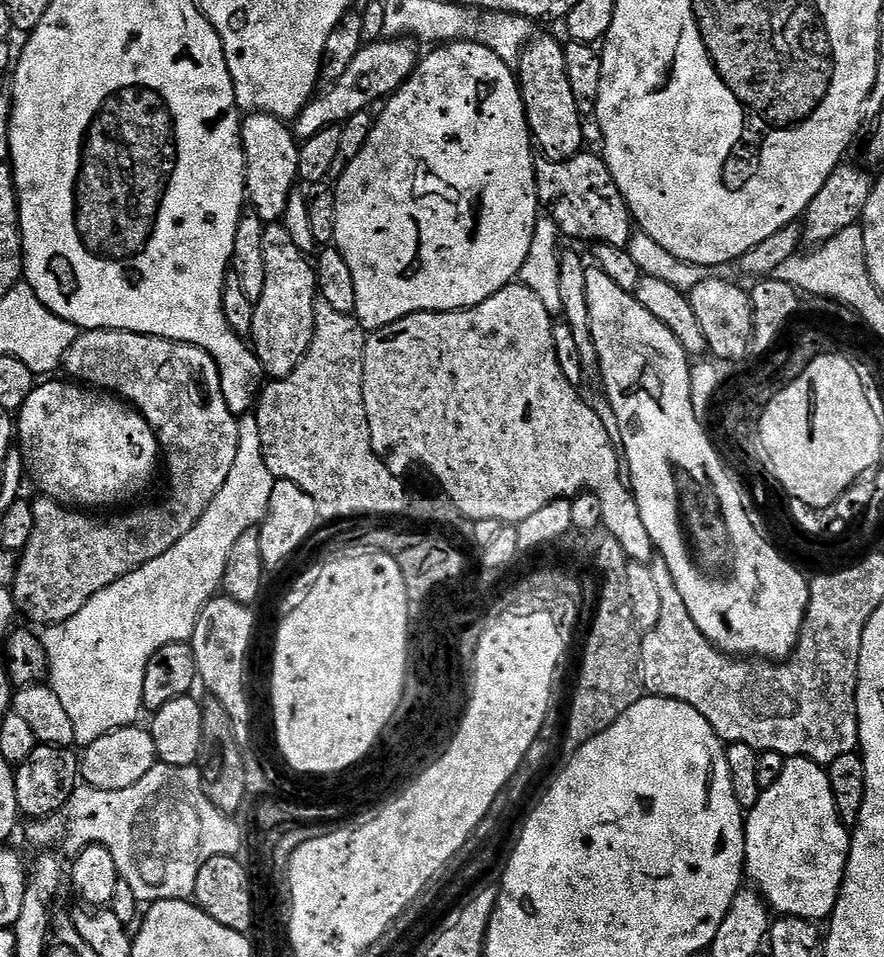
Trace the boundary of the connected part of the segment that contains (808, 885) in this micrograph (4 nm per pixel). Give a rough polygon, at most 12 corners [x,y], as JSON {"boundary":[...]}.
{"boundary":[[785,759],[744,822],[777,917],[824,922],[851,845],[825,765]]}

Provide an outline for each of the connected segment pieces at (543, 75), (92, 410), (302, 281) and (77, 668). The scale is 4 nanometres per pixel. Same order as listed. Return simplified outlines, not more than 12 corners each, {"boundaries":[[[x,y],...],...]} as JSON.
{"boundaries":[[[537,35],[518,79],[533,145],[567,164],[584,124],[565,45]],[[37,383],[18,449],[45,497],[104,510],[160,443],[112,394]],[[283,223],[265,224],[266,286],[250,347],[285,380],[316,325],[316,269]],[[255,415],[166,554],[43,629],[77,745],[139,721],[162,646],[191,641],[274,478]]]}

